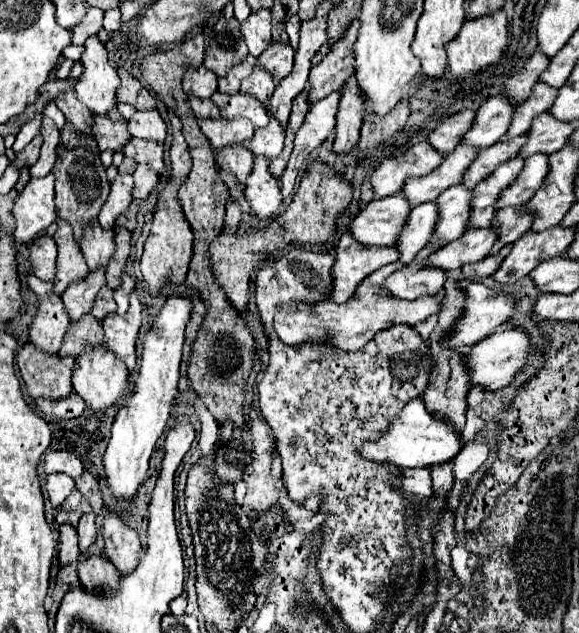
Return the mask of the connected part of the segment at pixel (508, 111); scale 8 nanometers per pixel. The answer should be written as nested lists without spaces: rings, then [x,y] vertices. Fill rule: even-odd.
[[[503,95],[487,99],[481,107],[479,113],[475,115],[475,121],[467,133],[461,135],[461,145],[471,145],[471,147],[491,147],[499,141],[505,139],[507,127],[511,123],[513,109]]]

